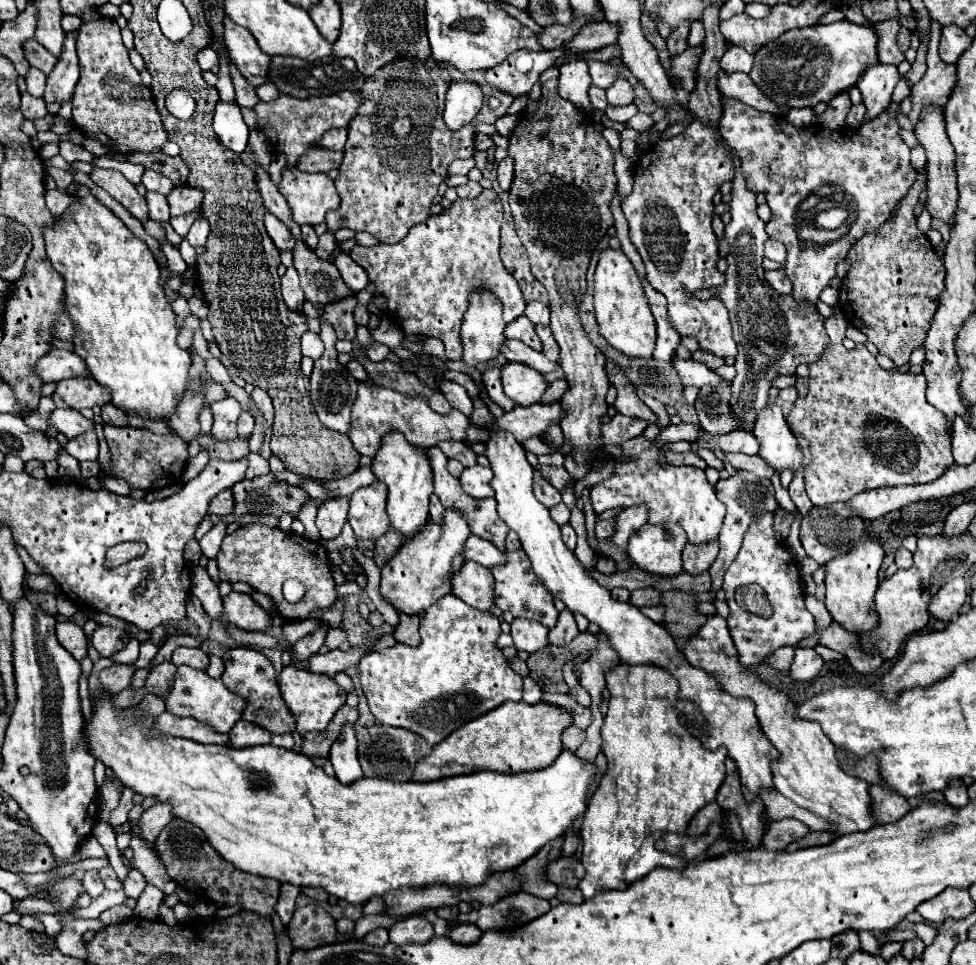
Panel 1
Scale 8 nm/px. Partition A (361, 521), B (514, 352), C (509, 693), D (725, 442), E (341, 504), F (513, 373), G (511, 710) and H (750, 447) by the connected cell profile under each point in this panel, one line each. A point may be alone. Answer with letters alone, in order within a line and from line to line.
A
B
C
D H
E
F
G

